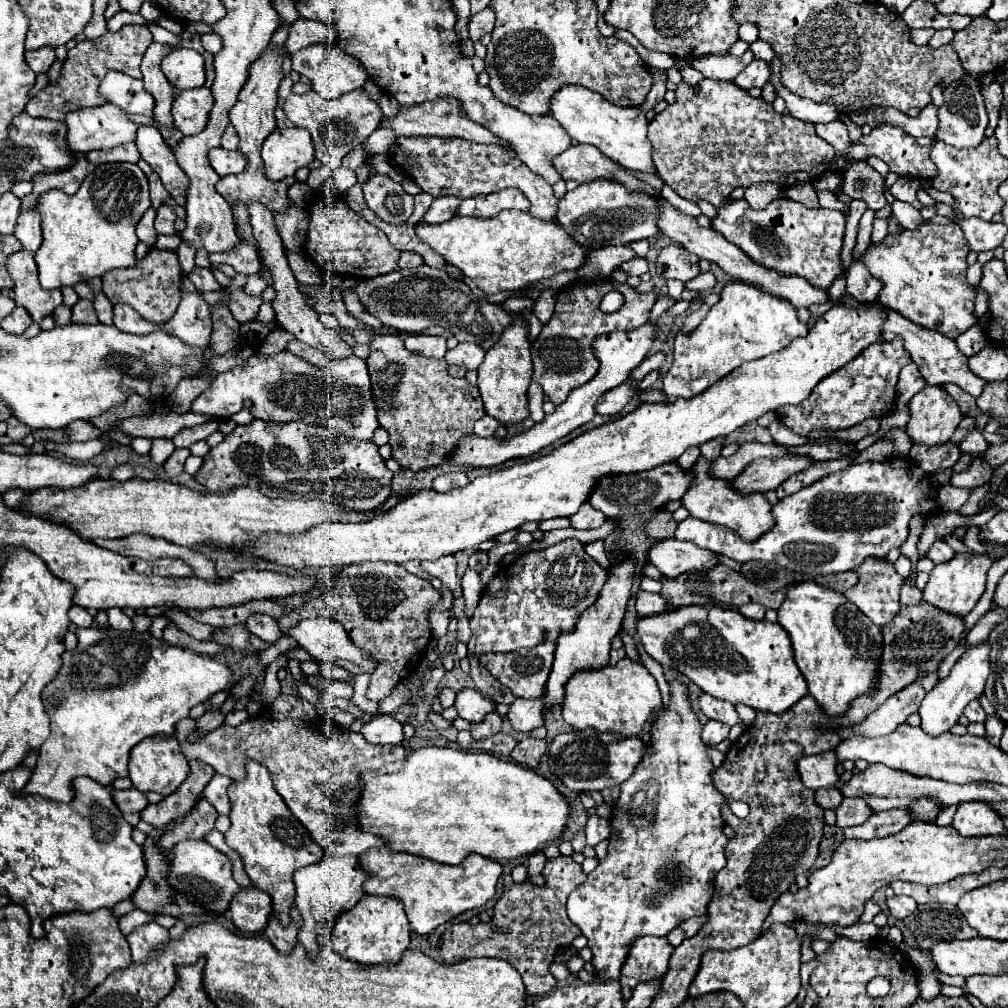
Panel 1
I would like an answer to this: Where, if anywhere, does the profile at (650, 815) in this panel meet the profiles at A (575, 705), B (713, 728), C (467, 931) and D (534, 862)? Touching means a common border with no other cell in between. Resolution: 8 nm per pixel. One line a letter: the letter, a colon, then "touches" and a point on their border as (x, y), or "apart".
A: touches (657, 716)
B: touches (701, 737)
C: touches (566, 906)
D: apart

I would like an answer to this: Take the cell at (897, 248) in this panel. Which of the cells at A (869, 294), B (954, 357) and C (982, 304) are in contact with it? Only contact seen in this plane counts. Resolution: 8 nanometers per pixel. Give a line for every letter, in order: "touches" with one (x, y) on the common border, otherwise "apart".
A: touches (873, 277)
B: touches (918, 323)
C: touches (974, 306)

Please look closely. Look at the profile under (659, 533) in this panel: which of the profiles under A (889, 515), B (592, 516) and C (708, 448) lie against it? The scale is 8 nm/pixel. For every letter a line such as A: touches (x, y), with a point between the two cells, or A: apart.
A: touches (674, 529)
B: apart
C: apart

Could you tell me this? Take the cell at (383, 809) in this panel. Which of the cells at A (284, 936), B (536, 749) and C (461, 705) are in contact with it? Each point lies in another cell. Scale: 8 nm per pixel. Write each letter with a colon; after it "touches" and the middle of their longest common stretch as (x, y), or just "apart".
A: apart
B: touches (521, 764)
C: apart

